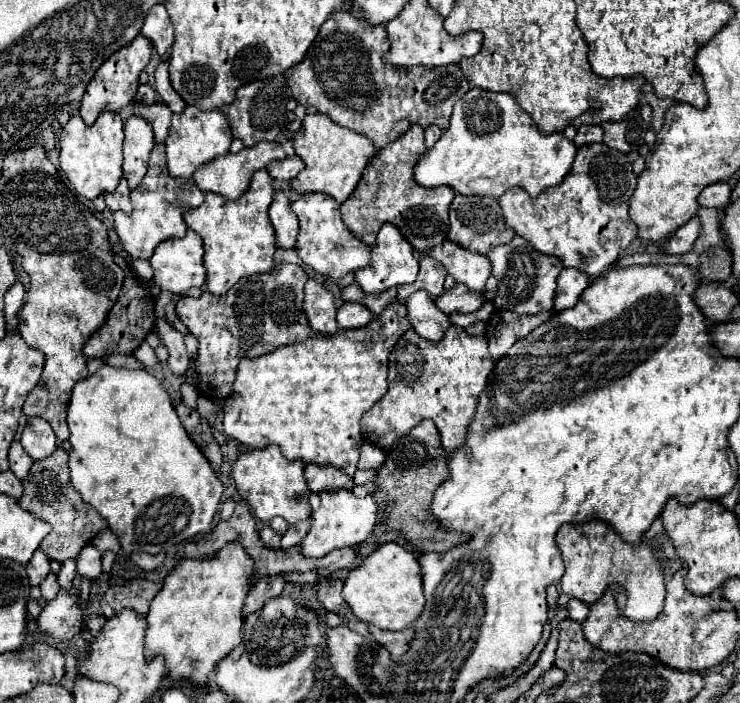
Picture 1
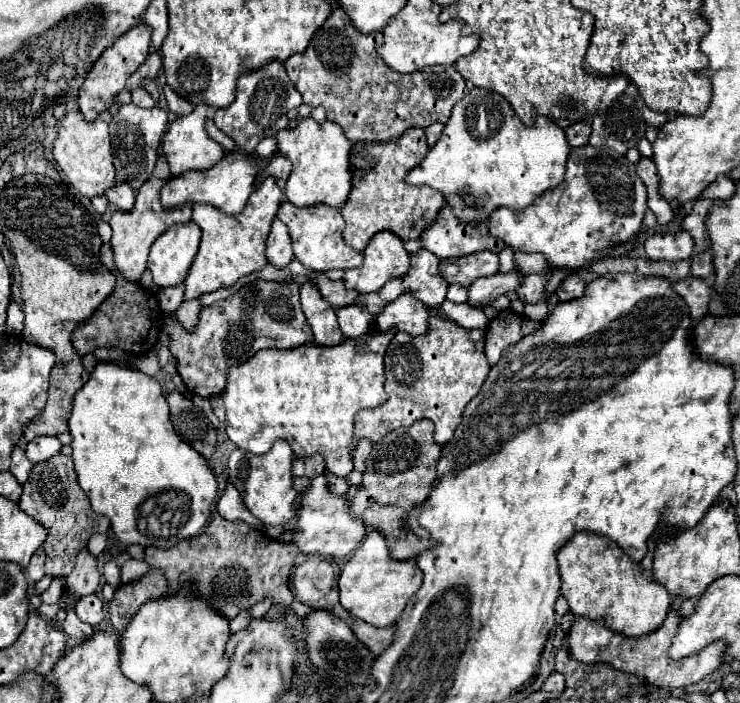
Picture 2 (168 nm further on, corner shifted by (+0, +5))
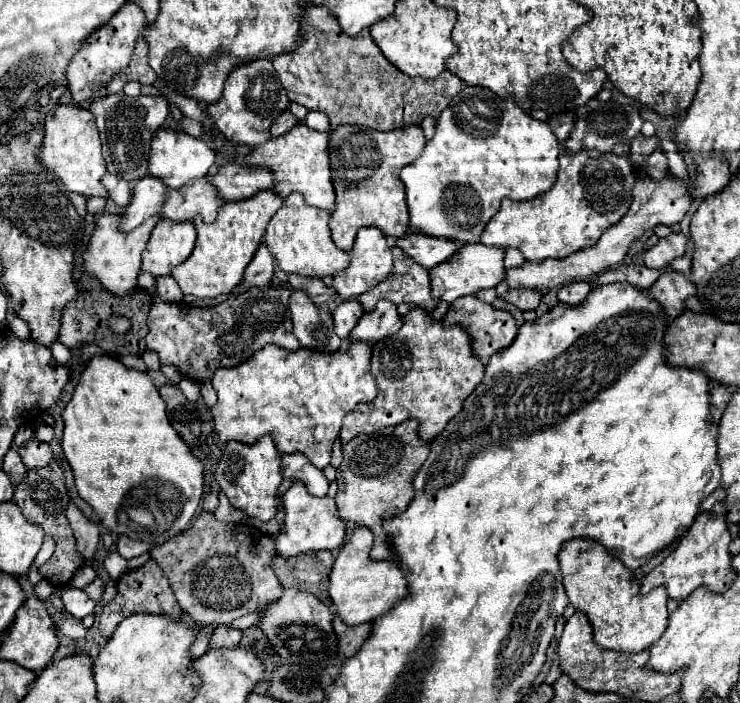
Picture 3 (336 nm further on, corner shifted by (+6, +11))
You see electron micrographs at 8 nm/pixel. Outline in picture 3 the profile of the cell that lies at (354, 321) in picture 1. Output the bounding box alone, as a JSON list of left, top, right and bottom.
[333,300,363,338]

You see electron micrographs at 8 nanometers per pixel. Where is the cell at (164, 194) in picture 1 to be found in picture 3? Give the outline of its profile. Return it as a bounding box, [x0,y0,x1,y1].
[83,214,159,296]

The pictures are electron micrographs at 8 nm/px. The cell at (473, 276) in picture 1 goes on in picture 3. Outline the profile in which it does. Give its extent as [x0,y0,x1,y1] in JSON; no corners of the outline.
[429,242,503,304]

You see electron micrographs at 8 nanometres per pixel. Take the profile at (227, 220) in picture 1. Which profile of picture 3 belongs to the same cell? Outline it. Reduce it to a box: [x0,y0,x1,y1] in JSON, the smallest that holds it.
[171,190,283,298]

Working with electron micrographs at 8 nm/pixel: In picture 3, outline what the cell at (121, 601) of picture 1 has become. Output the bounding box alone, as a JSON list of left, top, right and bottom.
[99,560,181,638]

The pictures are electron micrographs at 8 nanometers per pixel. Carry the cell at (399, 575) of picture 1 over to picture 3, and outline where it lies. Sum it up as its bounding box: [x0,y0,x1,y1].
[329,528,407,626]

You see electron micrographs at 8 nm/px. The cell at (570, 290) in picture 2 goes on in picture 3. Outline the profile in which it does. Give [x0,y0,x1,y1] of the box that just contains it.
[557,282,591,304]

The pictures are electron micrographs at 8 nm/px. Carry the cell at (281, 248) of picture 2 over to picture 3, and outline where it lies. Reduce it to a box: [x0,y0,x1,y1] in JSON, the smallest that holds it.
[235,242,275,294]

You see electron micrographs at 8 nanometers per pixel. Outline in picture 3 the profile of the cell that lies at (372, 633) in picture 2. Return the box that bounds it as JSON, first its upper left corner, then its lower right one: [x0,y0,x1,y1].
[333,616,371,658]

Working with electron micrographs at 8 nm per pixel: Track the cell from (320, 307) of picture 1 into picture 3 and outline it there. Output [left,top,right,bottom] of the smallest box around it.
[289,290,341,352]

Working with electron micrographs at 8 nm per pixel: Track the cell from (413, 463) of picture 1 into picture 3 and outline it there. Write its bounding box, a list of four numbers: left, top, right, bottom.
[335,420,429,560]

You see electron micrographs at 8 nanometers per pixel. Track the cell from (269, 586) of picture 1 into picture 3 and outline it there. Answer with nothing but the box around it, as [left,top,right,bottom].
[211,624,243,648]

